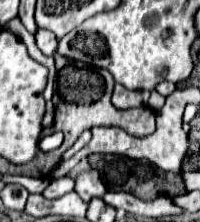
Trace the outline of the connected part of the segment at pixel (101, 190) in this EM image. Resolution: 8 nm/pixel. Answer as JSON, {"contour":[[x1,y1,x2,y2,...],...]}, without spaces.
{"contour":[[83,170,75,176,75,192,79,194,79,198,83,202,89,202,89,198,95,198,95,196,101,196,105,194,105,186,101,182,101,176,97,170]]}

